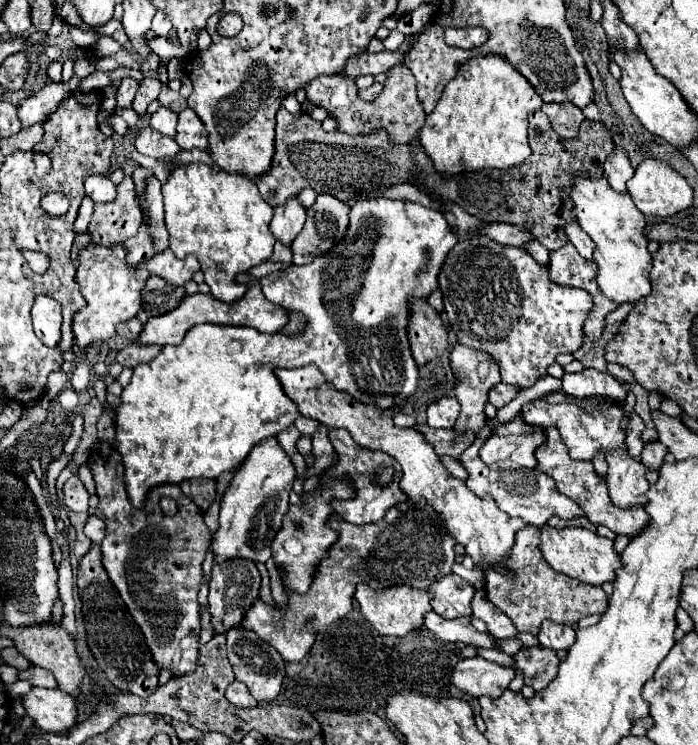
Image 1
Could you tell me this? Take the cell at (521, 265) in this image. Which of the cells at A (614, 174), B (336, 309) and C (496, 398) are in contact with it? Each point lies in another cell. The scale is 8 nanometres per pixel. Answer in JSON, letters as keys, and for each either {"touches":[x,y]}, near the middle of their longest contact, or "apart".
{"A":"apart","B":{"touches":[444,262]},"C":{"touches":[511,383]}}

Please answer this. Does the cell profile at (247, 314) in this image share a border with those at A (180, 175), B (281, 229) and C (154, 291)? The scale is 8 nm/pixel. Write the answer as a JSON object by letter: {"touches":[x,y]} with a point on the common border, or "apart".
{"A":{"touches":[239,297]},"B":"apart","C":{"touches":[168,311]}}

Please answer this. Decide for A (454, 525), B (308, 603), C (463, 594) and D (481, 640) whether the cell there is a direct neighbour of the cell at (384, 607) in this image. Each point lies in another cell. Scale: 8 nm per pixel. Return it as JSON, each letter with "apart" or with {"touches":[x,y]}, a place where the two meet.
{"A":"apart","B":{"touches":[384,588]},"C":{"touches":[430,598]},"D":{"touches":[423,617]}}

